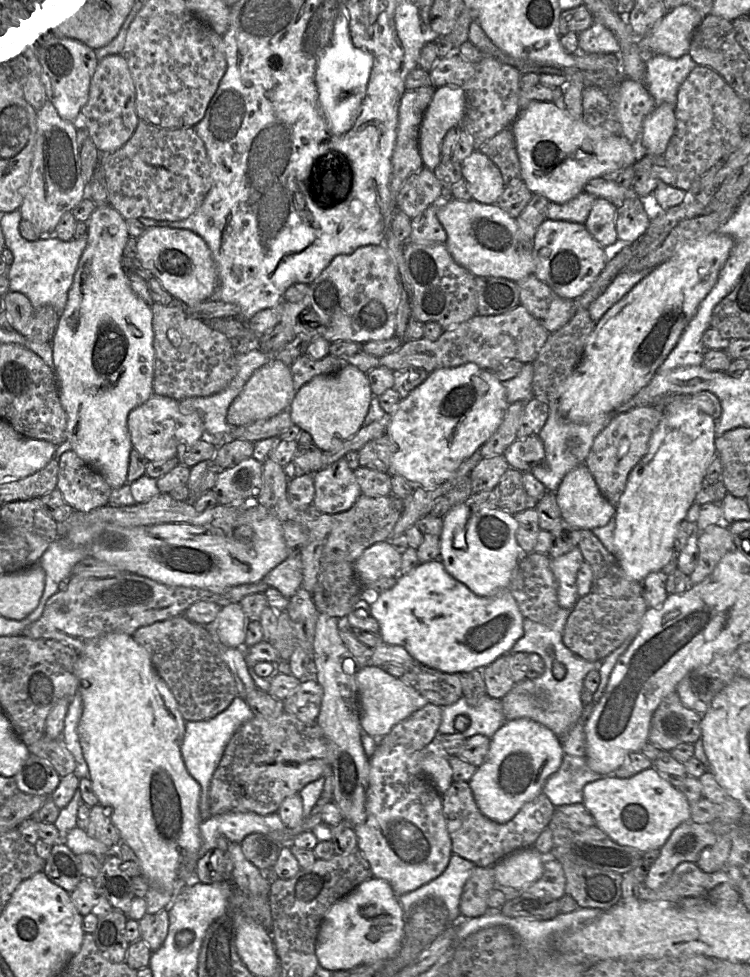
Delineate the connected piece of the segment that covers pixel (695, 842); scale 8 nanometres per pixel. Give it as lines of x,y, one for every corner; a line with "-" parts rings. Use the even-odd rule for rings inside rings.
692,820
682,823
659,849
660,855
651,866
643,885
650,889
659,888
680,863
697,863
701,852
713,846
718,839
711,823
696,823

